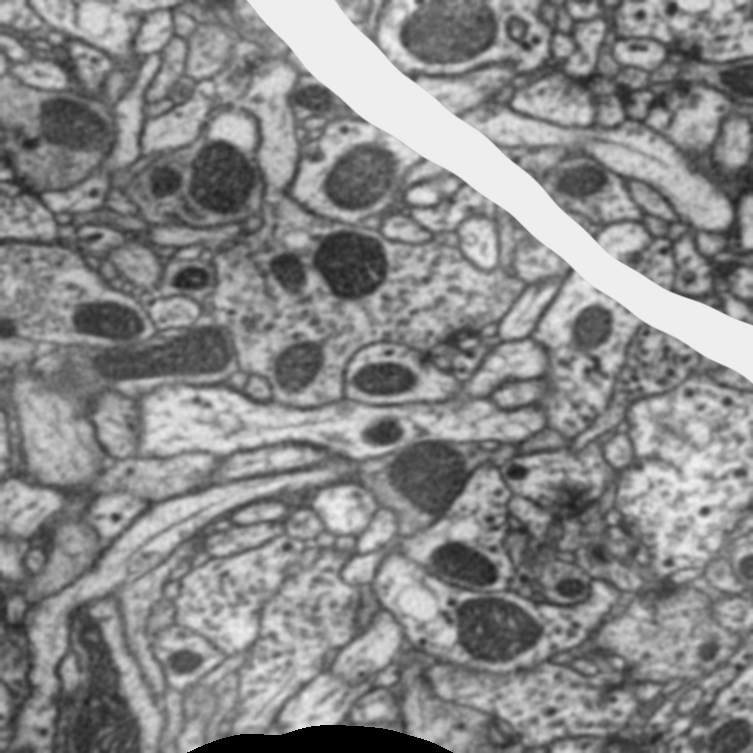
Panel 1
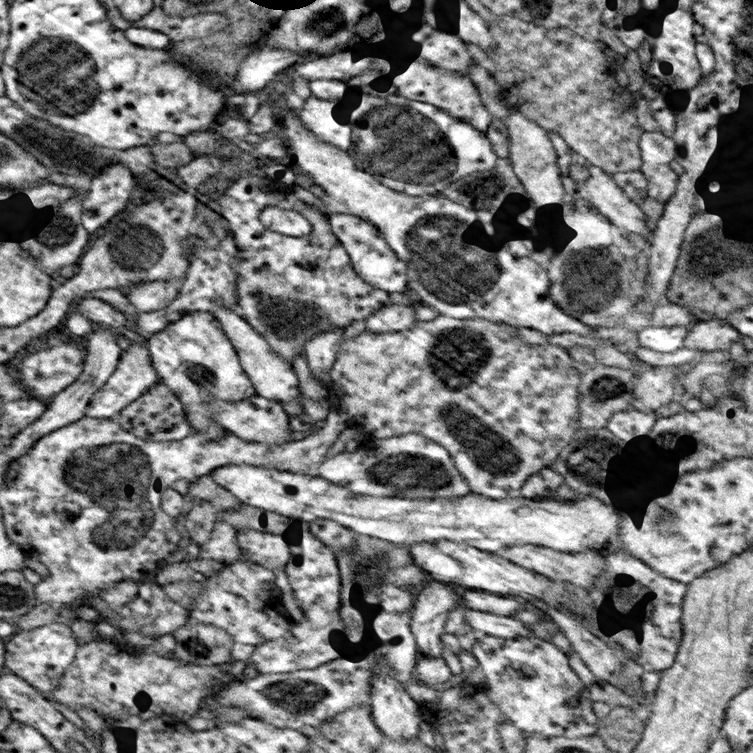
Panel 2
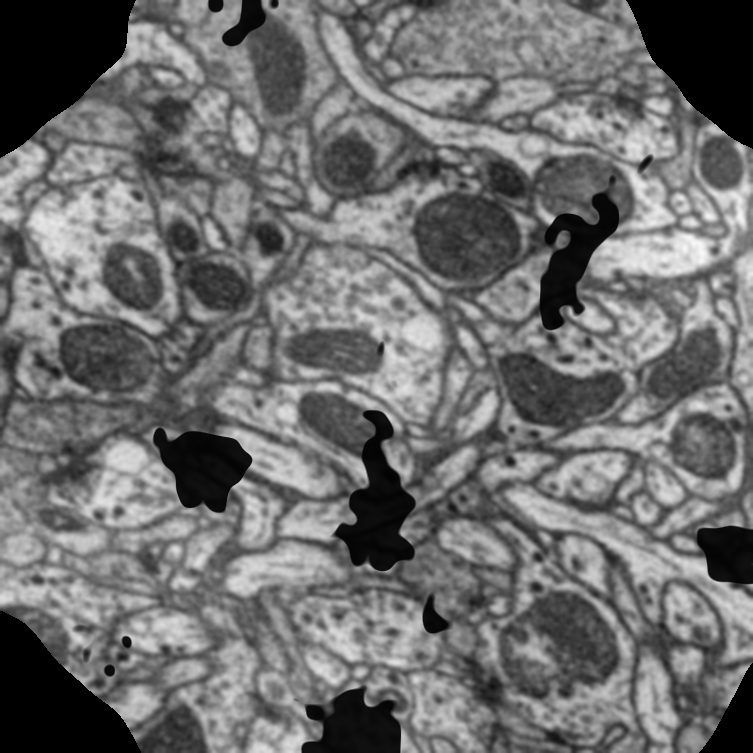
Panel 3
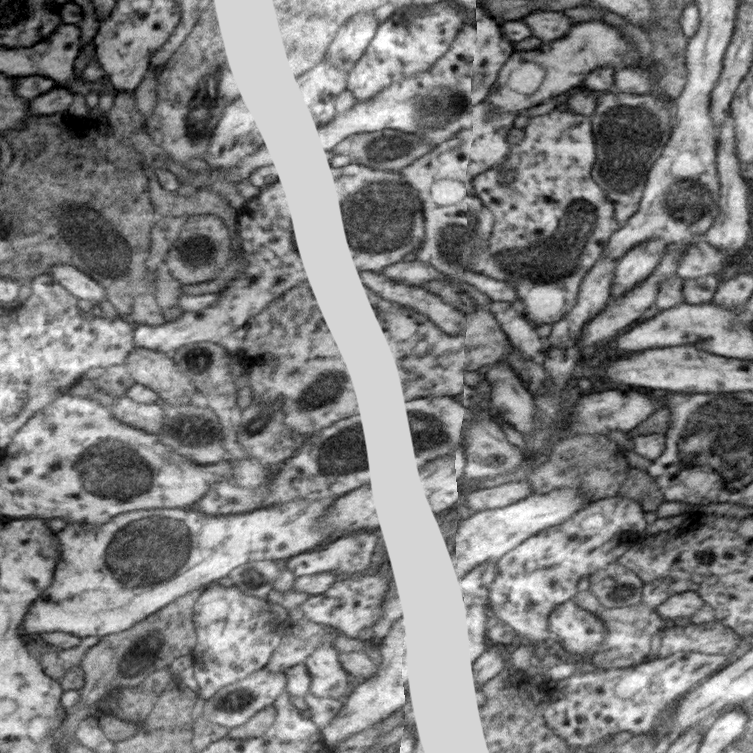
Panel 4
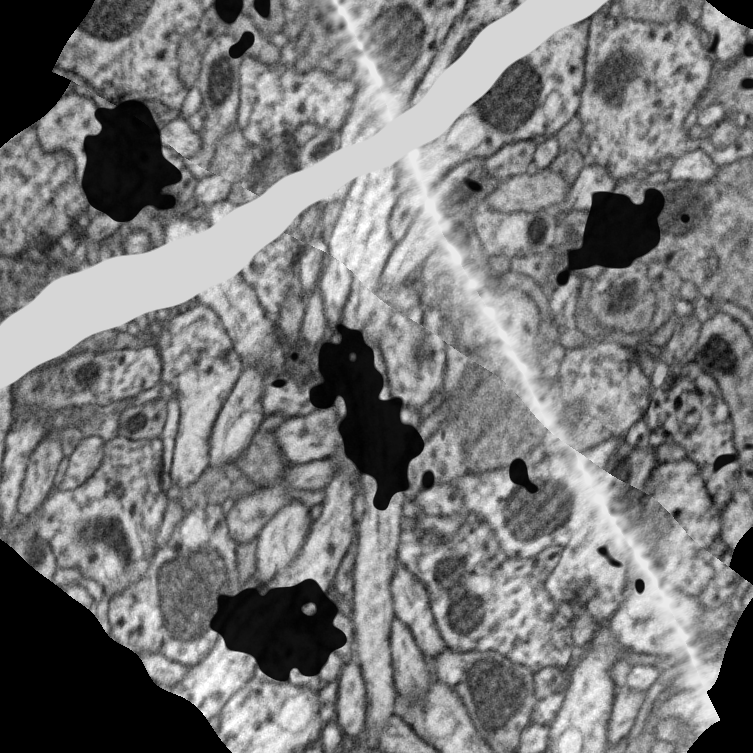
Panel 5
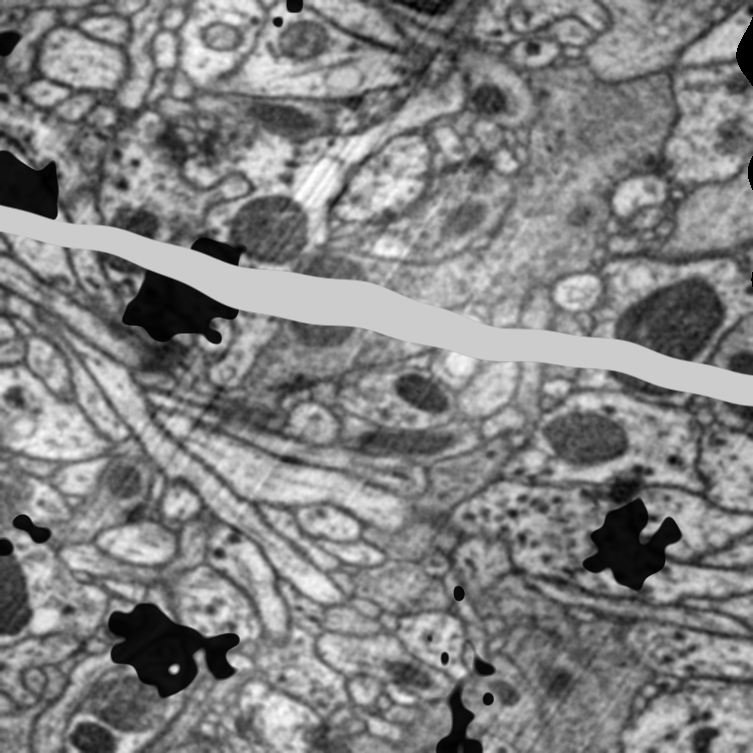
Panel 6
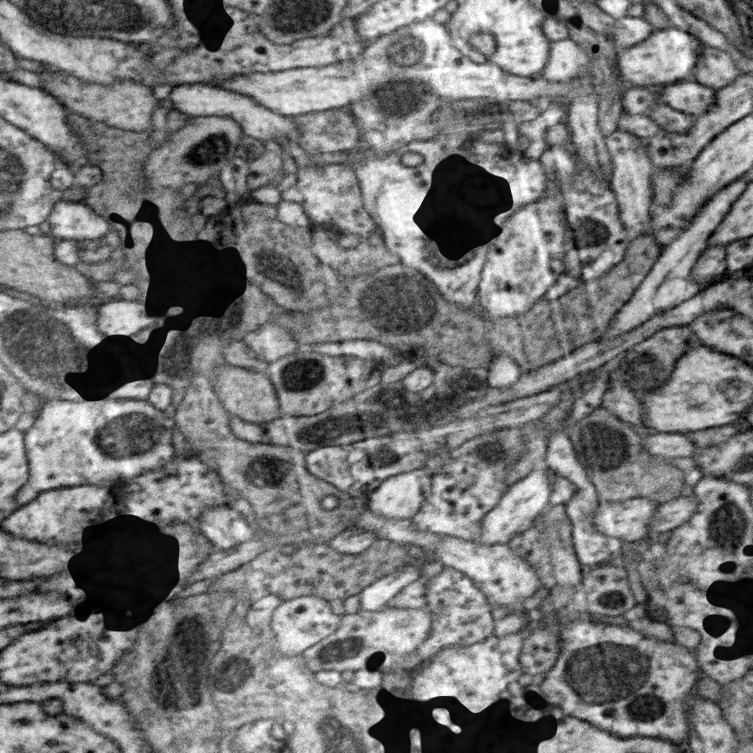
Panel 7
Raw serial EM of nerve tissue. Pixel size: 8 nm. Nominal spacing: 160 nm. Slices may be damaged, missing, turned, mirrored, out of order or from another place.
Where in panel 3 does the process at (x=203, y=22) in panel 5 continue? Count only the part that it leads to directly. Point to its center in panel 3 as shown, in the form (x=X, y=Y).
(x=25, y=549)

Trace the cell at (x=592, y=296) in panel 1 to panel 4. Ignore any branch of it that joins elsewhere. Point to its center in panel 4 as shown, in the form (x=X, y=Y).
(x=637, y=265)

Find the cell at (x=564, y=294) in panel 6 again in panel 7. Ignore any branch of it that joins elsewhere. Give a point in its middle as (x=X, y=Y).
(x=120, y=320)

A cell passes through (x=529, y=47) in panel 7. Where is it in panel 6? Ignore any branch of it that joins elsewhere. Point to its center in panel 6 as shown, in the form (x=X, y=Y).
(x=206, y=67)

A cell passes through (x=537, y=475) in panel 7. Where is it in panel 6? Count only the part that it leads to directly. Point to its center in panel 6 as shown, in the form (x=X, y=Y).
(x=240, y=559)

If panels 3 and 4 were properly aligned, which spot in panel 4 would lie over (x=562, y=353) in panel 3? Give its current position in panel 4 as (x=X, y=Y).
(x=520, y=222)

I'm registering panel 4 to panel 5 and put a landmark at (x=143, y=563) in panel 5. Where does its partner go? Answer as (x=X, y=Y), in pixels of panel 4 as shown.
(x=745, y=499)

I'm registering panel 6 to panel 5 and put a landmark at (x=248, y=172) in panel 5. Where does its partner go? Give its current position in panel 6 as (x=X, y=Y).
(x=374, y=611)

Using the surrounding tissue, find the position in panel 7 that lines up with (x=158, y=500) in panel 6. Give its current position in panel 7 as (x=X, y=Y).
(x=563, y=474)

